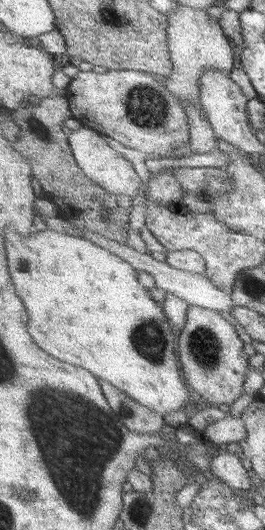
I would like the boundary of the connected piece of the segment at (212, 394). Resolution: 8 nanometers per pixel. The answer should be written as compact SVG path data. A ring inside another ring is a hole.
M193 303L188 310L185 328L179 332L178 360L185 380L192 391L201 396L201 402L192 403L189 409L179 413L167 414L166 424L172 427L187 424L190 412L202 405L212 407L216 404L231 405L245 394L249 367L249 354L245 354L245 342L239 338L239 332L213 309L208 309Z

